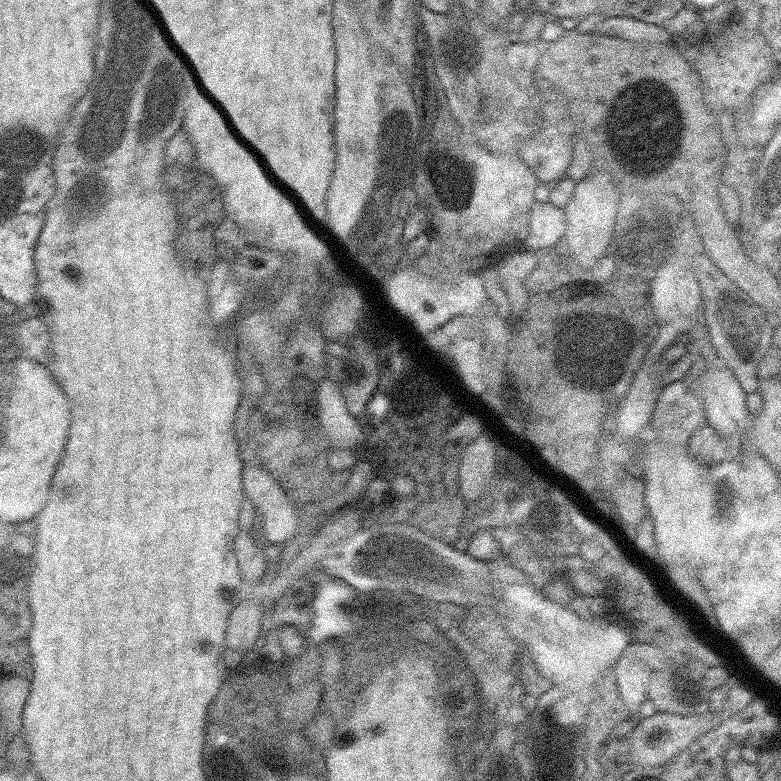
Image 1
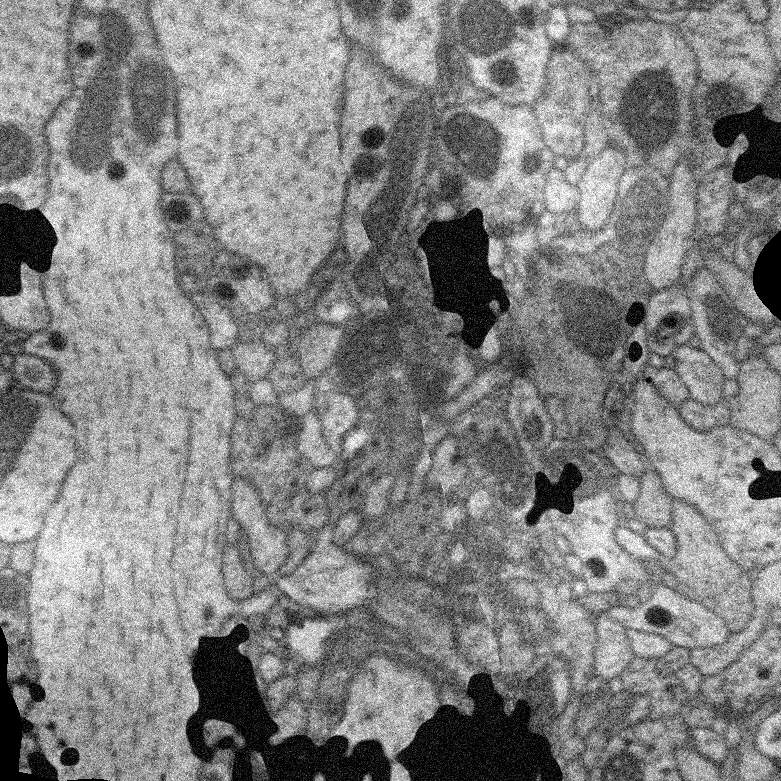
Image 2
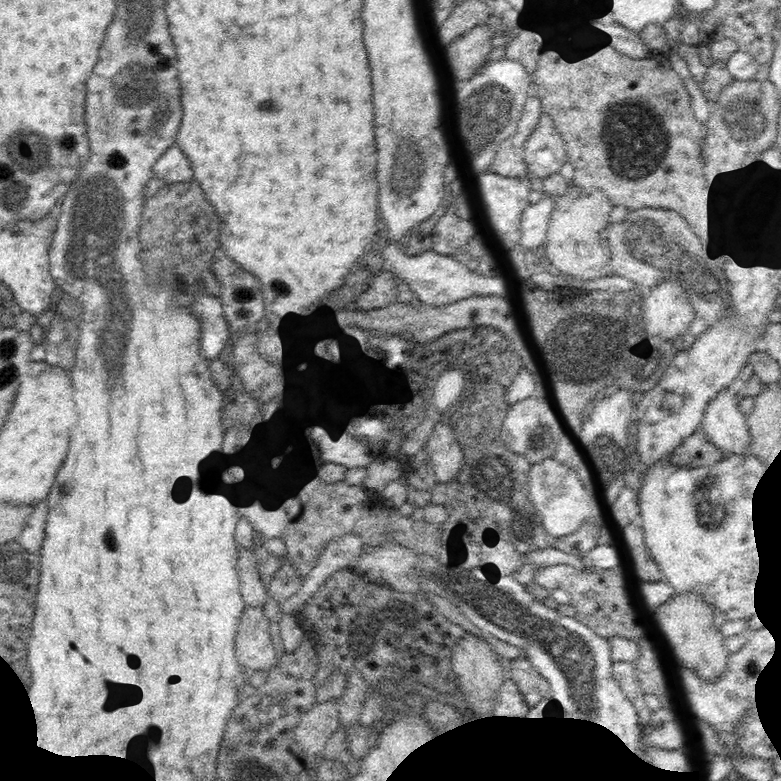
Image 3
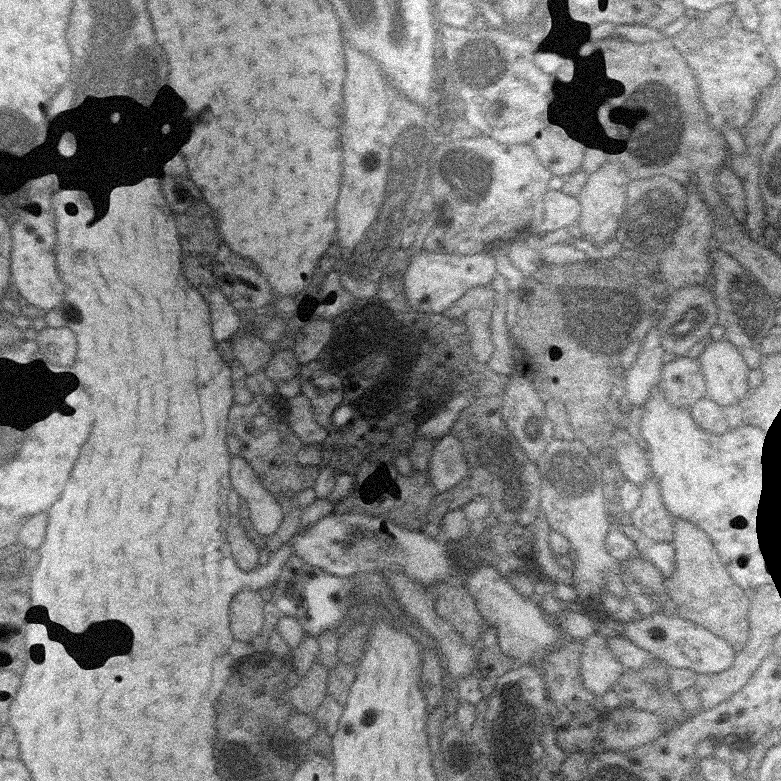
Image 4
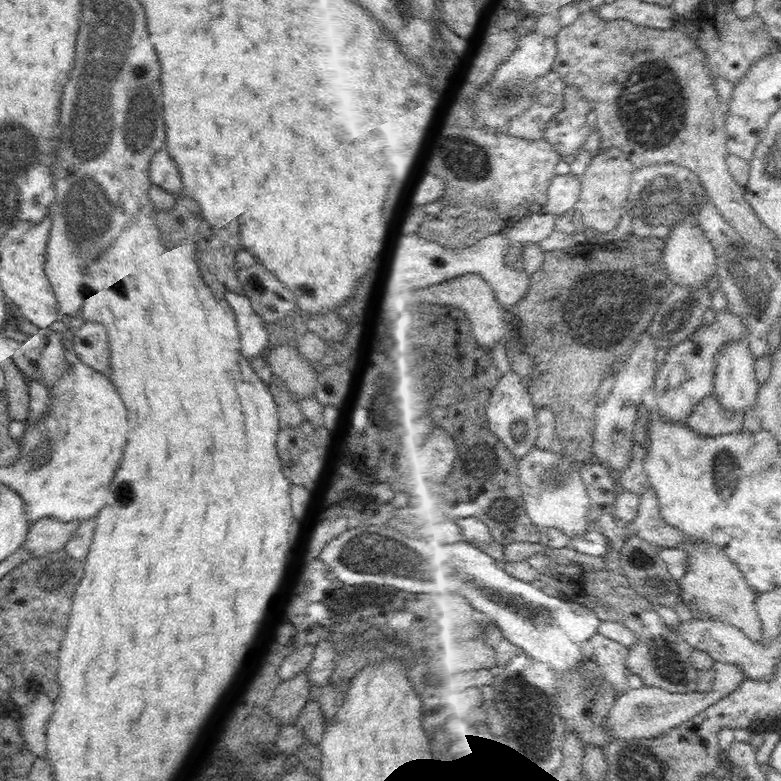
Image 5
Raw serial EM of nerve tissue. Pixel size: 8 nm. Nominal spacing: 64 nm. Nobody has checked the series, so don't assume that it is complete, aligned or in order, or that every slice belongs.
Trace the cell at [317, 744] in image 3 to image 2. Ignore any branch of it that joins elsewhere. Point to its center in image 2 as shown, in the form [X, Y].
[283, 727]

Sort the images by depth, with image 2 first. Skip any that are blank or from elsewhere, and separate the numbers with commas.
2, 4, 1, 5, 3

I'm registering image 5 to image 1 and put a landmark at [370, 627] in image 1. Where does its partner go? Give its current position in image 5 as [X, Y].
[355, 616]

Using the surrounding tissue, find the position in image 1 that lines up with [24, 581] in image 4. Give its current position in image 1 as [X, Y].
[19, 589]

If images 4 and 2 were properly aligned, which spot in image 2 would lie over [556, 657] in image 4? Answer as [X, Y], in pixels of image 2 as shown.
[570, 651]

